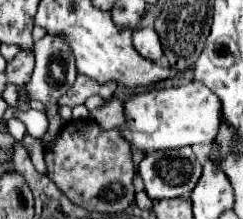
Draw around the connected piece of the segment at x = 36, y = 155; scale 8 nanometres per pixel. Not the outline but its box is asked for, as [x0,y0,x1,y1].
[22,133,46,173]

